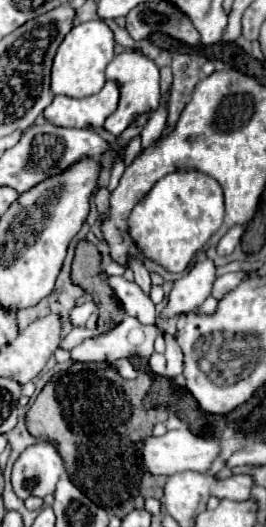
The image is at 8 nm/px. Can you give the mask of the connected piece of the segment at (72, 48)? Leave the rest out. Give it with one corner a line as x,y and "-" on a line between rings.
88,21
76,25
58,47
58,53
54,57
52,65
52,93
54,95
68,95
68,97
88,97
98,93
104,83
104,71
106,65
114,57
114,33
104,21

